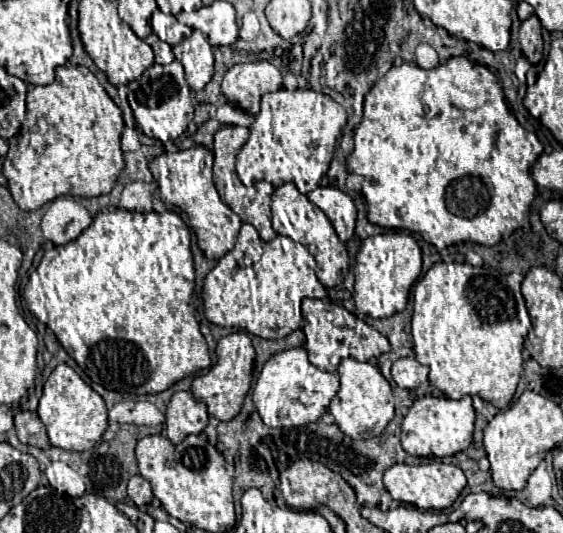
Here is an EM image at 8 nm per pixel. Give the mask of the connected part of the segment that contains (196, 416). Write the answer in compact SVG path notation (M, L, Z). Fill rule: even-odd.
M178 391L166 409L166 435L172 443L182 443L192 433L202 433L208 425L206 405L190 391Z

